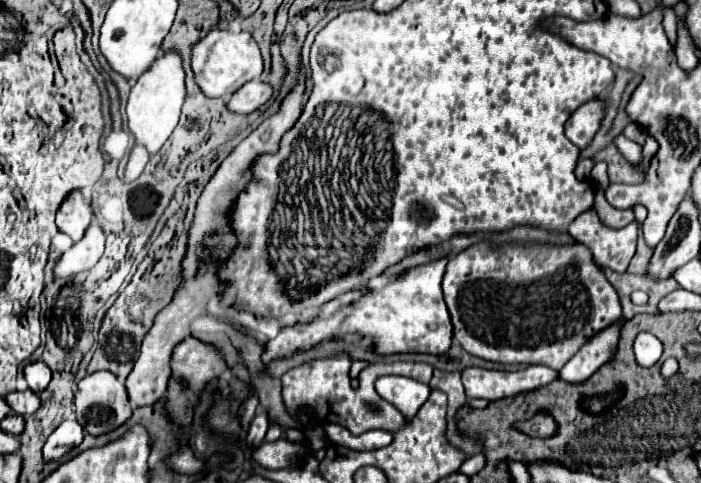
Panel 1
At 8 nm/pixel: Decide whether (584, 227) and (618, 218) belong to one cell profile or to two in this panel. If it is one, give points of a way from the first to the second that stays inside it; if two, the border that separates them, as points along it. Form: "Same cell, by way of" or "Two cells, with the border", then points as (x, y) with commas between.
Two cells, with the border (594, 208), (598, 214), (598, 219), (610, 229), (621, 229), (632, 221), (636, 221)

